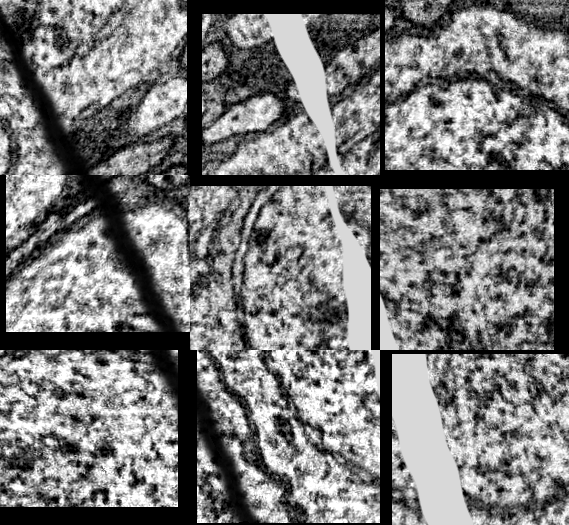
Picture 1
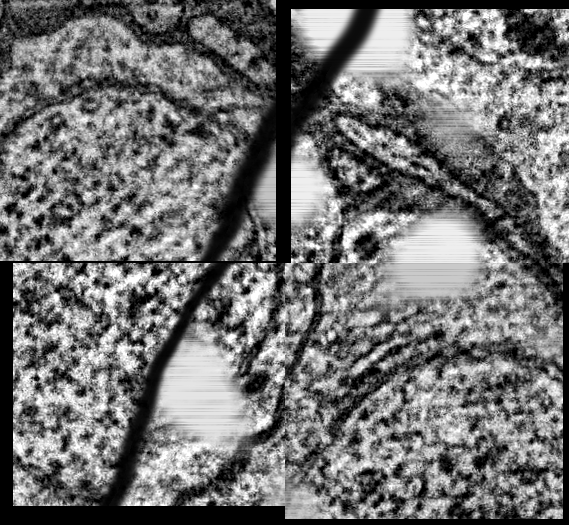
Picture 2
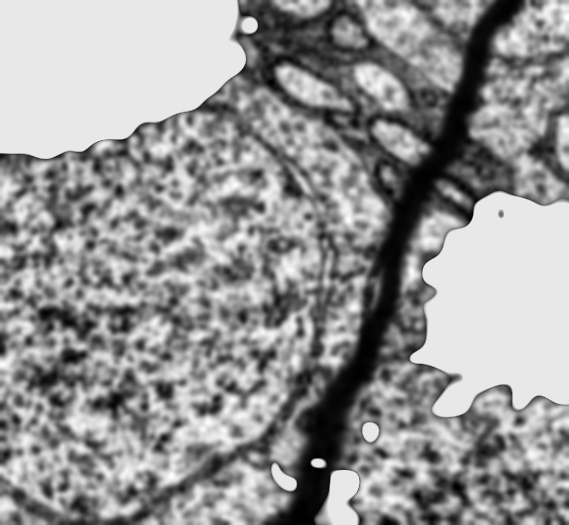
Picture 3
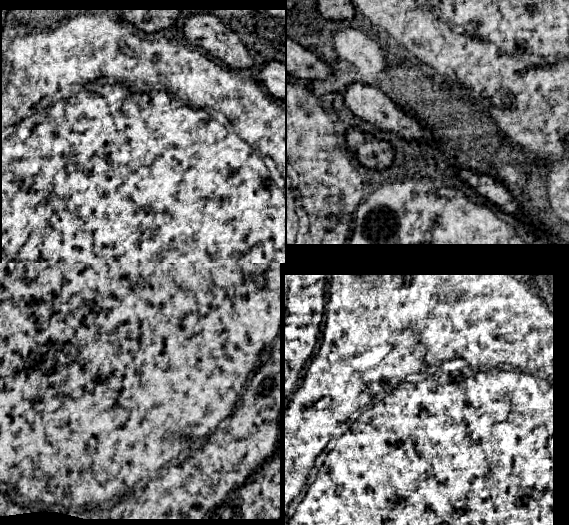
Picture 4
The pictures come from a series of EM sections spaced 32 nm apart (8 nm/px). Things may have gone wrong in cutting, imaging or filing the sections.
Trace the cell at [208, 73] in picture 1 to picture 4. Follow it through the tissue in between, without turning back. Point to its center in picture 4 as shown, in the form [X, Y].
[333, 3]

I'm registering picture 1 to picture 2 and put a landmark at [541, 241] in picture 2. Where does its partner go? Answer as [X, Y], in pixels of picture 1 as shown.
[56, 206]

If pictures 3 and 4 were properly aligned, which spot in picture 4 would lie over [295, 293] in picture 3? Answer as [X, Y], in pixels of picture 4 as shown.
[261, 271]

